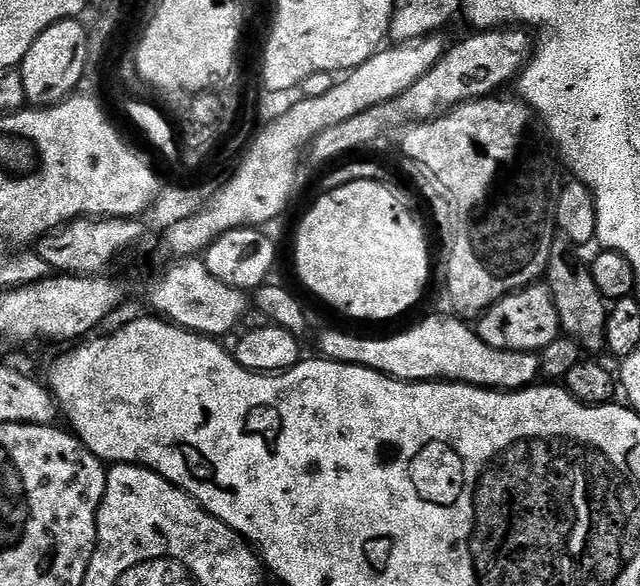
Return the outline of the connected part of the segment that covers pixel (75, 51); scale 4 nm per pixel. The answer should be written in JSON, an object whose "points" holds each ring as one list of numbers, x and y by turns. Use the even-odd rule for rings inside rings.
{"points":[[78,18,68,20,57,20,52,26,48,26,32,42,28,54,24,54,20,65,20,71,24,78,24,94,26,104,36,108,51,108,54,104,59,104,61,100,67,100,70,96,79,91,78,83,82,80,82,75,88,72,86,63,90,57,90,34,87,25,82,25,83,21]]}

